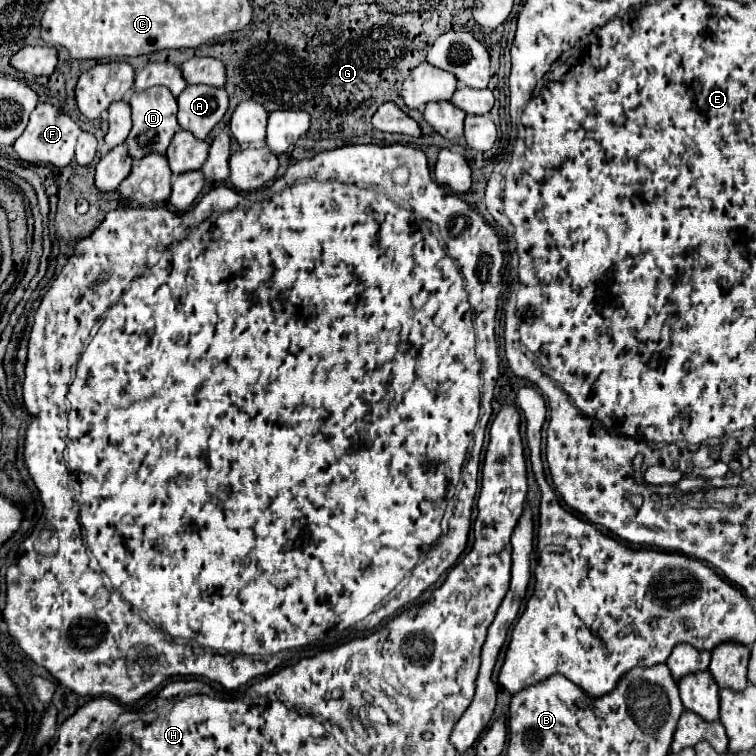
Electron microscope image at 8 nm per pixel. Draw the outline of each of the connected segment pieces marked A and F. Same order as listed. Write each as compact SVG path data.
M188 86L178 96L178 124L204 140L228 110L228 94L214 86Z
M38 104L36 110L30 114L30 122L28 122L26 130L14 142L16 158L26 164L42 164L42 166L50 164L56 168L64 168L74 158L74 146L76 146L78 132L80 132L78 124L68 114L60 112L52 104Z

